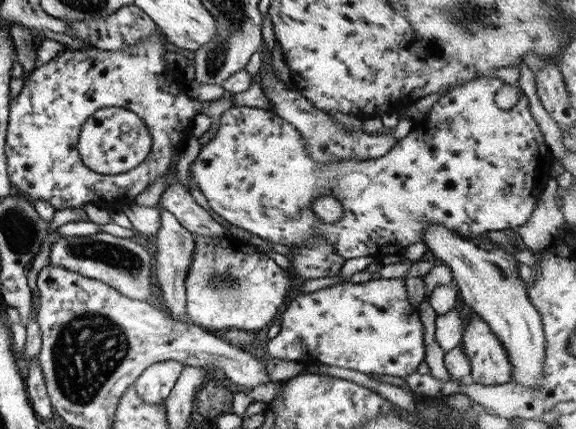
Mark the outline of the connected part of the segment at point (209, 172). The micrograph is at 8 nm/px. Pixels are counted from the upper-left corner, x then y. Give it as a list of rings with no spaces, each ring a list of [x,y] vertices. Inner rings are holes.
[[[489,75],[487,77],[473,78],[465,84],[449,89],[442,93],[438,100],[432,104],[430,111],[422,123],[416,123],[407,135],[396,141],[389,152],[386,152],[383,156],[379,156],[379,158],[364,161],[342,158],[336,161],[335,167],[323,167],[321,163],[315,162],[310,158],[306,153],[305,144],[302,142],[302,136],[298,133],[298,130],[293,128],[287,121],[279,118],[275,112],[256,107],[231,106],[221,114],[219,126],[217,126],[217,131],[213,134],[213,137],[208,140],[207,144],[200,146],[197,156],[190,163],[190,167],[188,168],[190,179],[205,197],[211,210],[226,220],[227,223],[243,229],[251,235],[267,240],[267,242],[288,247],[303,246],[311,238],[325,238],[332,247],[336,248],[336,253],[344,261],[359,258],[359,256],[370,256],[378,259],[382,256],[387,256],[387,254],[399,255],[405,247],[416,242],[421,243],[423,227],[429,225],[429,223],[443,225],[443,227],[451,230],[453,233],[457,233],[462,238],[478,235],[483,236],[489,230],[510,230],[511,228],[517,228],[517,226],[523,226],[529,220],[535,209],[540,192],[543,192],[549,172],[551,172],[553,156],[550,154],[547,145],[545,145],[545,141],[543,141],[543,135],[541,135],[539,127],[537,127],[537,124],[529,114],[527,97],[525,97],[521,90],[513,108],[499,110],[495,106],[493,97],[495,96],[495,92],[503,86],[503,83],[498,77]],[[323,196],[333,196],[333,200],[339,202],[339,206],[341,207],[339,221],[335,223],[323,223],[323,221],[319,221],[311,213],[311,202],[323,198]]]

